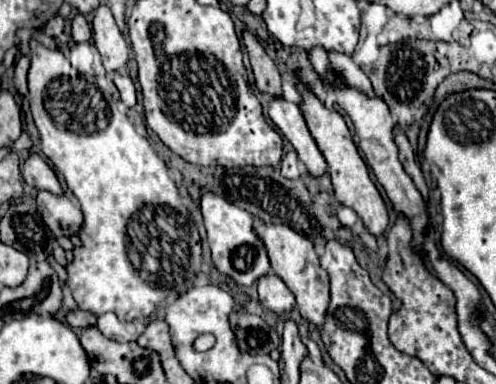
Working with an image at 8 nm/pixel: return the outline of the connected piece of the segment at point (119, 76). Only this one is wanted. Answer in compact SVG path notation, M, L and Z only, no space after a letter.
M115 71L113 73L113 83L117 85L119 93L121 93L121 101L127 105L127 107L133 107L135 105L135 85L131 81L131 77L127 75L127 71Z

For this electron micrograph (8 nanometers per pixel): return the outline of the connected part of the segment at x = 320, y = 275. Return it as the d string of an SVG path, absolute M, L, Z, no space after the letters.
M257 223L255 225L257 237L267 245L267 257L271 261L273 273L277 273L285 285L291 289L291 293L297 299L299 313L313 325L321 325L325 317L325 309L329 305L329 275L319 265L319 257L315 253L313 243L303 237L301 233L295 233L295 229L287 225L275 225L275 223Z

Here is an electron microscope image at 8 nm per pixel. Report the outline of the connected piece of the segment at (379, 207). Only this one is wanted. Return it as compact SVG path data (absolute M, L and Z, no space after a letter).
M299 83L297 89L301 93L301 111L307 121L307 127L329 165L329 175L331 175L331 183L333 183L337 201L345 207L351 207L363 219L365 227L373 235L383 235L387 229L387 223L389 223L389 213L387 213L387 207L385 207L377 187L373 185L373 181L369 177L369 169L367 169L365 161L359 157L359 151L353 143L353 135L349 133L345 119L335 109L327 109L305 83Z

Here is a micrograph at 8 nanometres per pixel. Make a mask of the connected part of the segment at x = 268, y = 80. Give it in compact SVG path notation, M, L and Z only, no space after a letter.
M249 31L243 33L243 41L245 41L245 47L247 47L249 59L251 59L251 67L253 67L257 89L261 93L271 95L271 97L281 97L281 93L283 93L281 91L281 75L279 75L275 63L265 53L263 45Z

